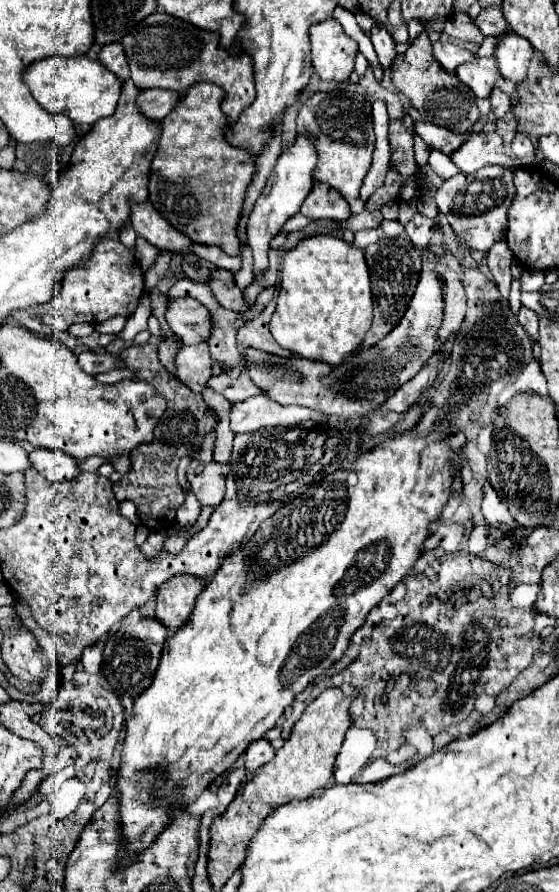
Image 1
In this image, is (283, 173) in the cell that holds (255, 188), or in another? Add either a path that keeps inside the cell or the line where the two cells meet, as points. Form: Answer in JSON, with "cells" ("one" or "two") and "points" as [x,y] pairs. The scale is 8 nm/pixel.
{"cells":"two","points":[[247,245],[246,225],[248,217],[258,197],[262,194],[281,153]]}

